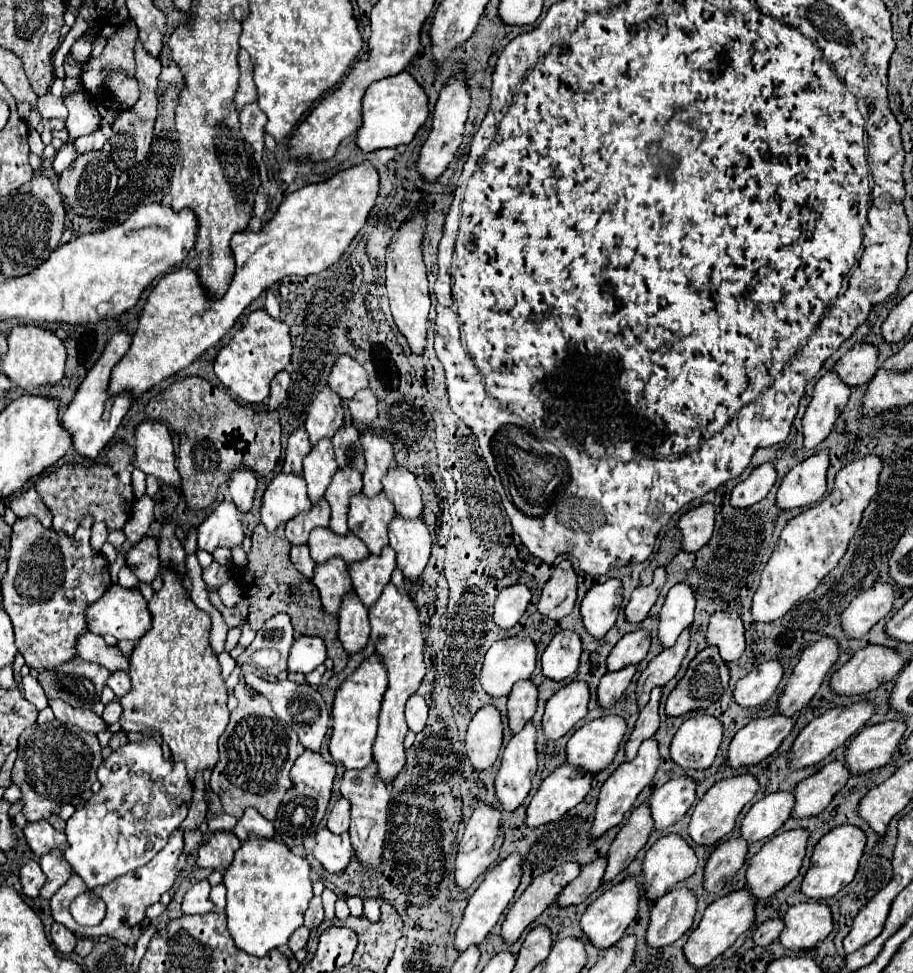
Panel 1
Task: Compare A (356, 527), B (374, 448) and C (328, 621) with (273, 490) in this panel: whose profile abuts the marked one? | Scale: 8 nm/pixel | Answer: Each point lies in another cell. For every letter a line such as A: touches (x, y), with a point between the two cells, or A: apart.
A: apart
B: apart
C: touches (273, 529)

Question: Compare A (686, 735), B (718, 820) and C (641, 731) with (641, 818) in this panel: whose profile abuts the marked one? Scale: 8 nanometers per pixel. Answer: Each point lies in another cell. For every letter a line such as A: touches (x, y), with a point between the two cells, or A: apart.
A: apart
B: apart
C: apart

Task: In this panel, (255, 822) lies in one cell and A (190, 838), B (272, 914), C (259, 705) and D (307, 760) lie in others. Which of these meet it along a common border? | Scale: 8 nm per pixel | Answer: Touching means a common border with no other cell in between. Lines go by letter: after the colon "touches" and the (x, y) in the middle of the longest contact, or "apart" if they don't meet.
A: apart
B: touches (257, 836)
C: touches (257, 812)
D: touches (274, 828)

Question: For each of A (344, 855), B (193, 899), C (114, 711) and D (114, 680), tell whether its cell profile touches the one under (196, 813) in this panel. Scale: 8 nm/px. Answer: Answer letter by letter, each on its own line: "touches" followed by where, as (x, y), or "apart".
A: apart
B: apart
C: apart
D: apart

